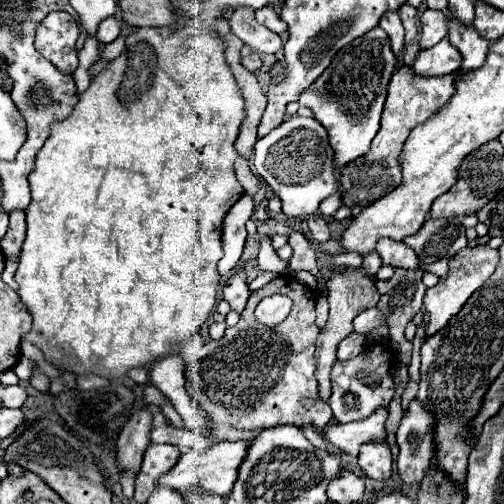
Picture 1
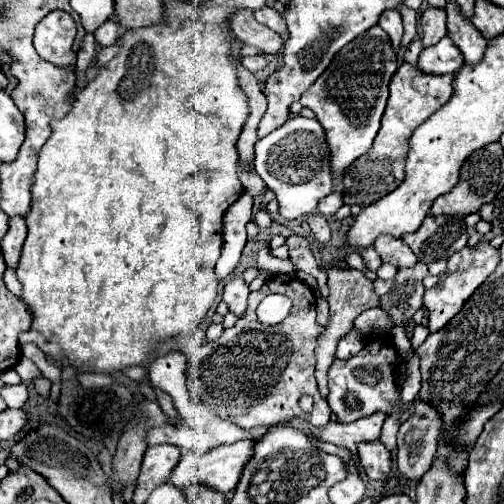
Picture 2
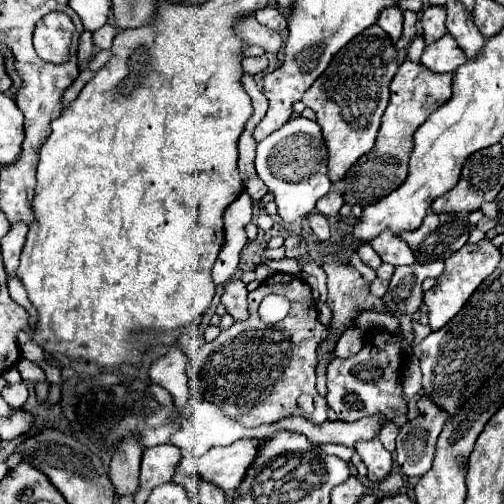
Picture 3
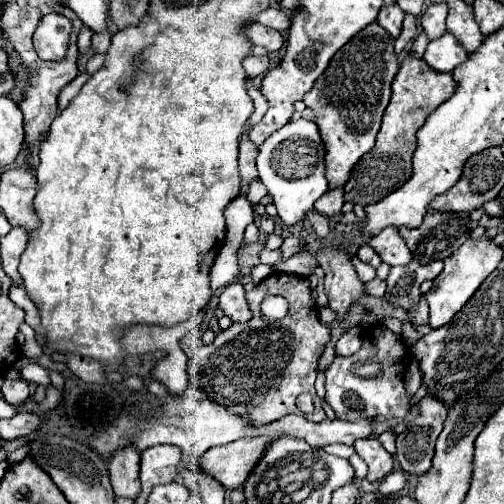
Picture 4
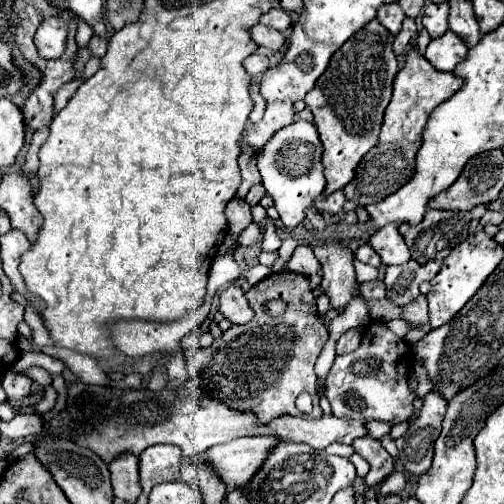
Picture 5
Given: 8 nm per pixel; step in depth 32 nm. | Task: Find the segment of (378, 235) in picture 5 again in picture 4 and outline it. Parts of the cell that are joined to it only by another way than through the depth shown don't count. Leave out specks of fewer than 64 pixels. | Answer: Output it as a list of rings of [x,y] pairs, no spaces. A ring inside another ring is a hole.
[[[384,228],[384,232],[372,236],[370,246],[380,254],[382,262],[390,266],[408,264],[412,260],[412,254],[408,252],[408,246],[404,244],[404,238],[398,234],[396,228]]]

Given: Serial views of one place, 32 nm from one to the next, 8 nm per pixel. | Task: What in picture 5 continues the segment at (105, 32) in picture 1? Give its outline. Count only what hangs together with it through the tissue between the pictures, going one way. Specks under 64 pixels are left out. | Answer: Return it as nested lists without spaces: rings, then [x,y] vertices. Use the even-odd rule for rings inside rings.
[[[92,36],[90,44],[88,44],[88,50],[90,50],[92,58],[102,58],[106,54],[106,48],[108,48],[108,40],[98,38],[98,36]]]

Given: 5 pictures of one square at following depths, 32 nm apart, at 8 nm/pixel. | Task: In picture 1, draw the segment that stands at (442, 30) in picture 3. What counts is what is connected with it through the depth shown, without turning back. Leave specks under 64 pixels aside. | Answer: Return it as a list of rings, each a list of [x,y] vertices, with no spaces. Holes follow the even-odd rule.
[[[424,10],[420,16],[422,34],[420,34],[420,46],[432,48],[448,34],[448,16],[440,10]]]

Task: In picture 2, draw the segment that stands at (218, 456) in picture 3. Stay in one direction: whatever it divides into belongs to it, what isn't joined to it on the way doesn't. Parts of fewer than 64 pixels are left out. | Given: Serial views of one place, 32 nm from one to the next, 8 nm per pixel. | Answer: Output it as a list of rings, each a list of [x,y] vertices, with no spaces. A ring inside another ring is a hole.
[[[238,440],[234,444],[216,446],[216,448],[208,450],[202,456],[196,456],[196,454],[190,452],[190,454],[182,456],[182,460],[176,466],[176,470],[168,478],[168,484],[174,484],[174,486],[178,486],[178,488],[184,490],[190,482],[196,480],[196,482],[202,482],[202,484],[206,484],[210,488],[216,488],[222,494],[228,494],[228,492],[232,492],[236,488],[236,484],[238,484],[238,480],[242,476],[244,466],[252,458],[252,452],[254,452],[254,440]]]

